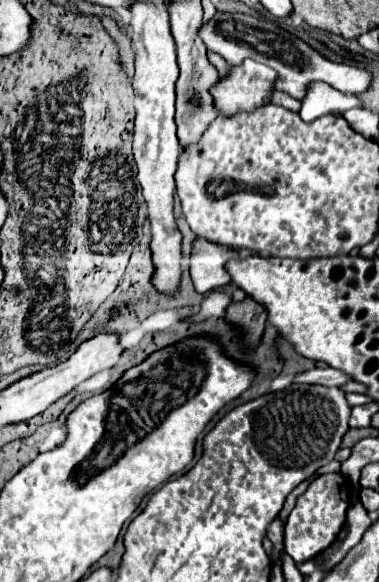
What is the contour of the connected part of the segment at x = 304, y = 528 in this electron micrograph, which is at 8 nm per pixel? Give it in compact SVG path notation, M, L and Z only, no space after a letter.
M327 473L313 479L303 495L297 497L293 511L287 517L285 525L285 551L293 557L295 563L313 559L325 551L345 525L345 513L349 507L349 481L341 473Z

